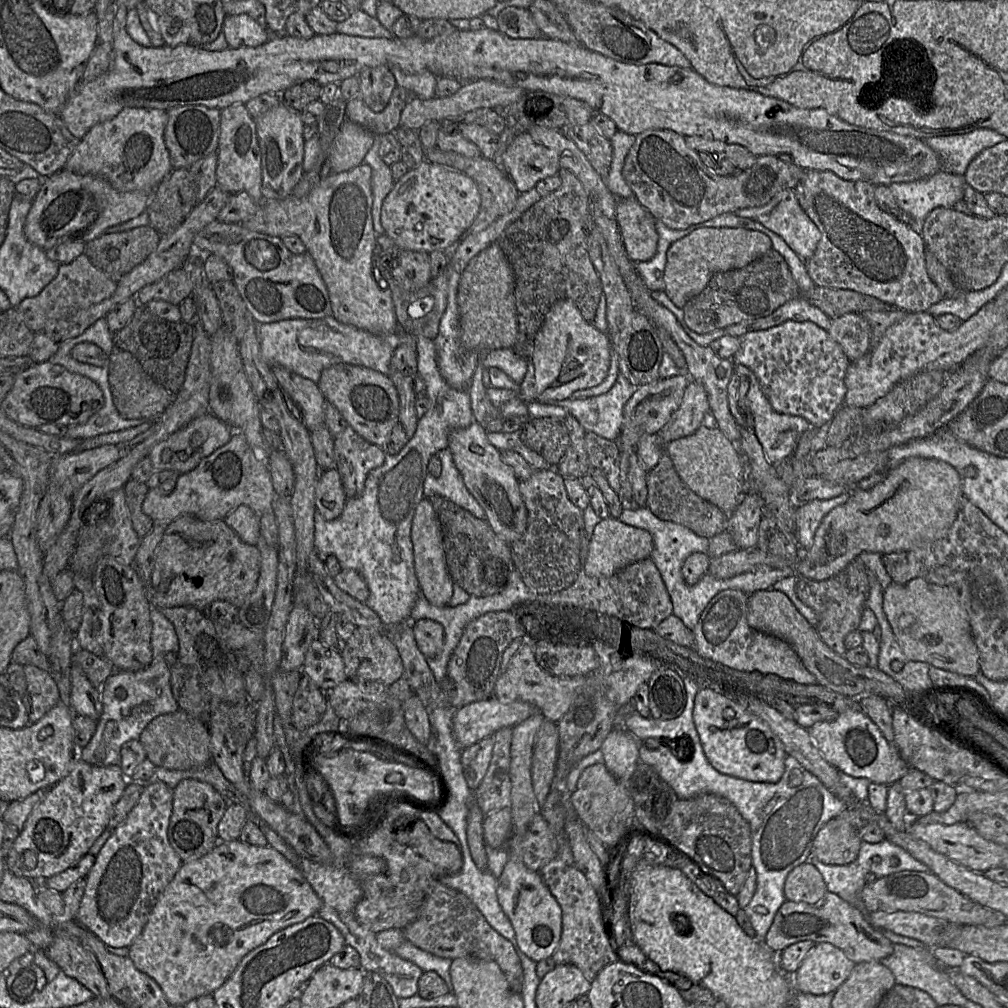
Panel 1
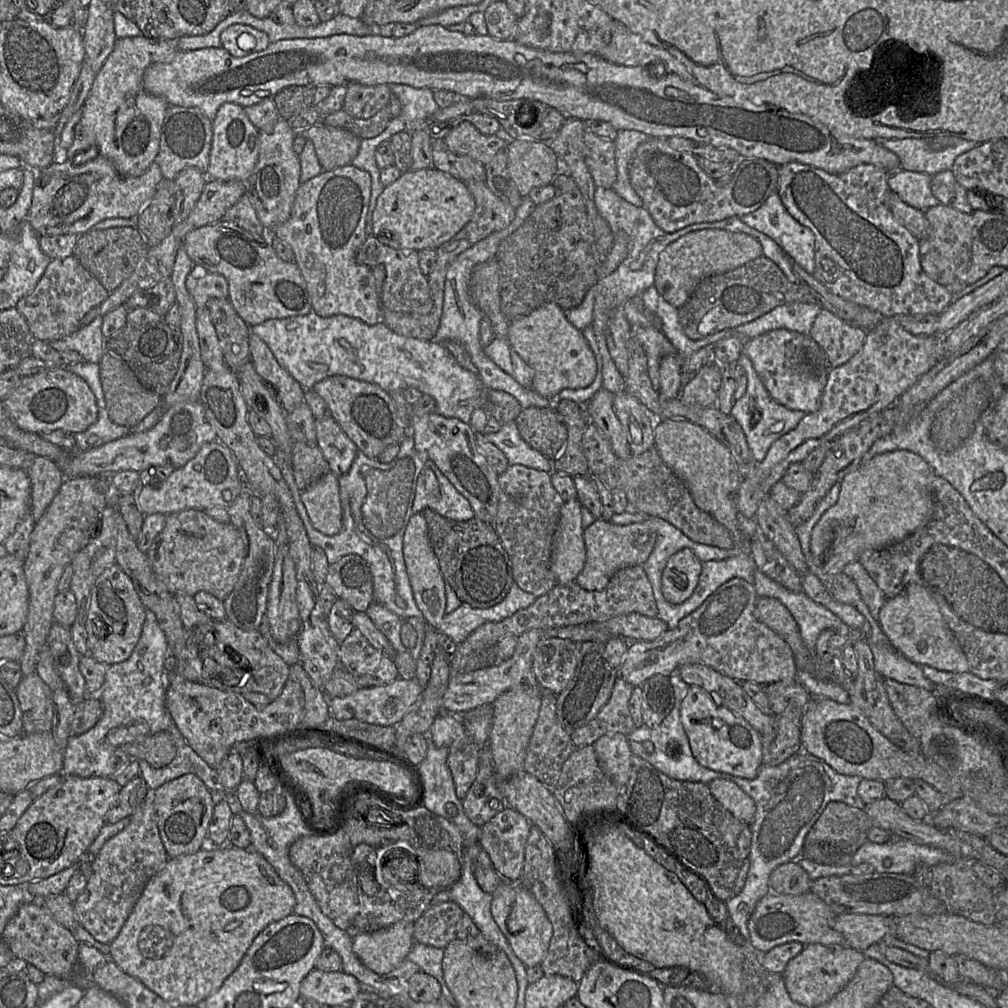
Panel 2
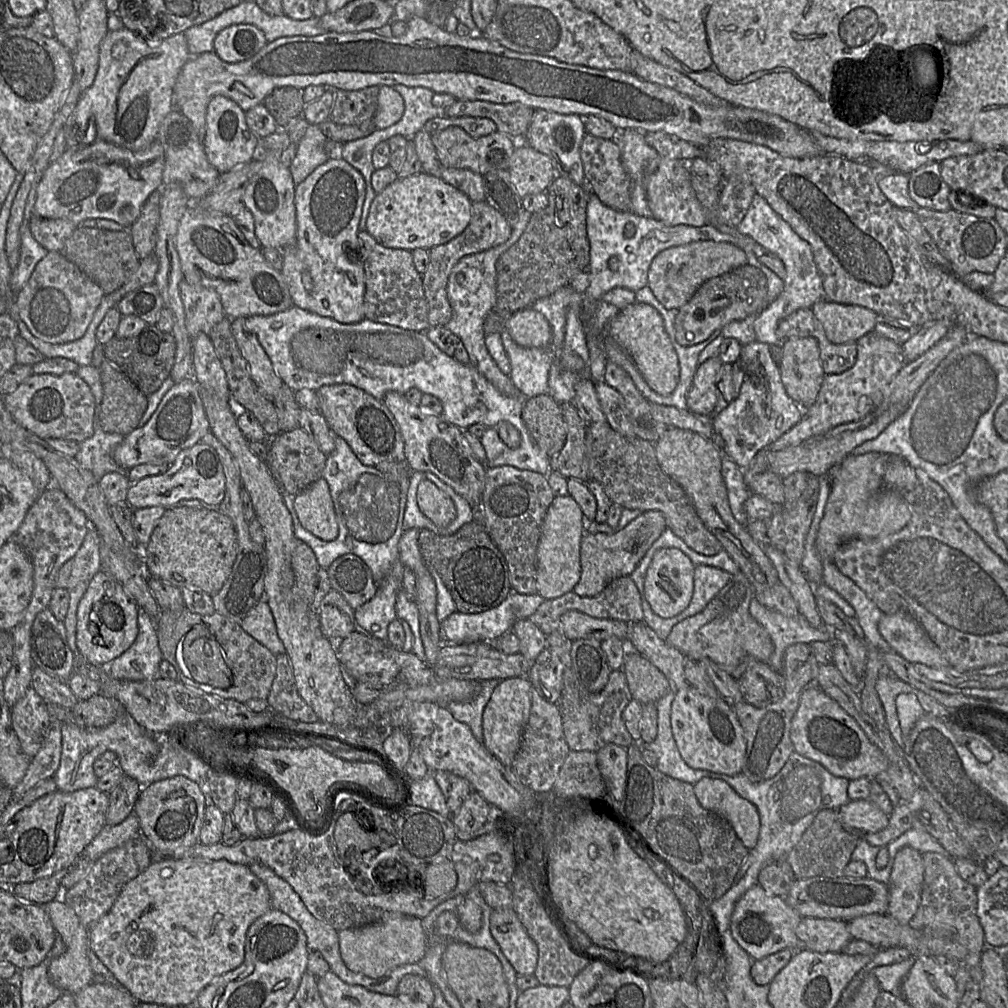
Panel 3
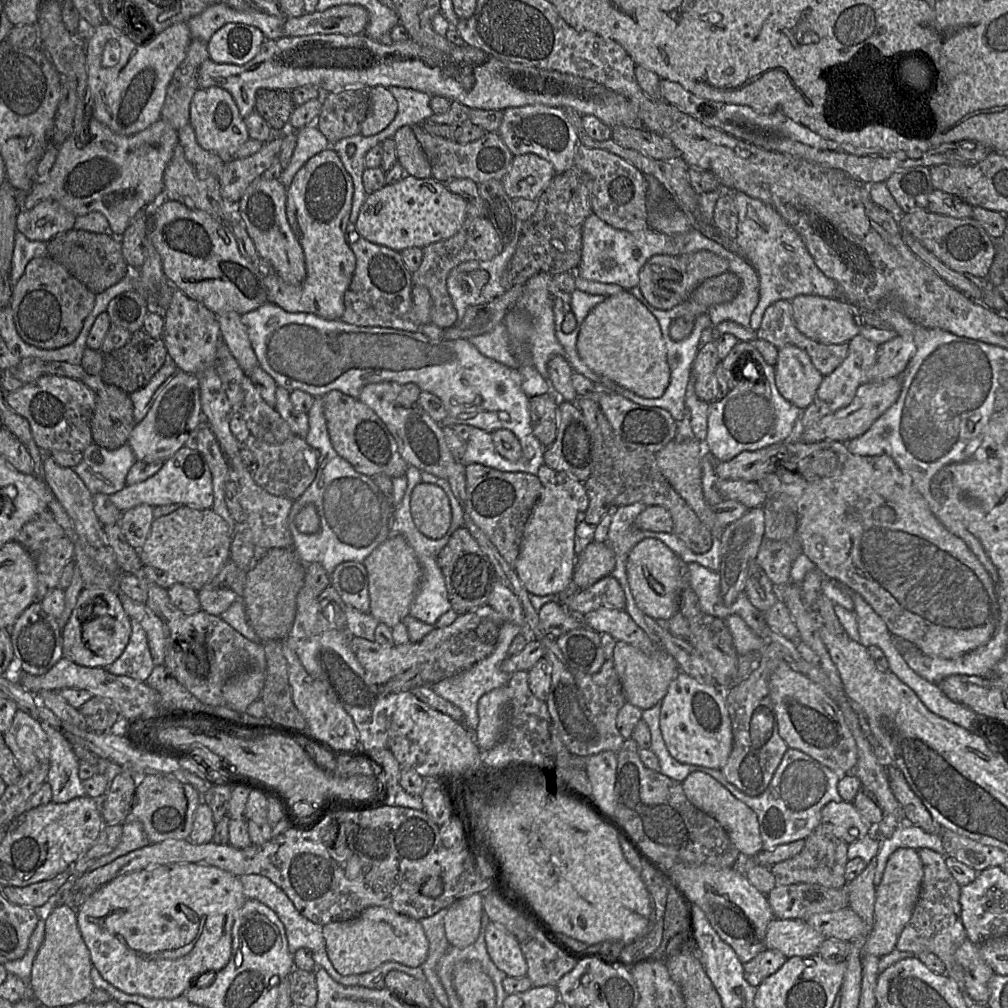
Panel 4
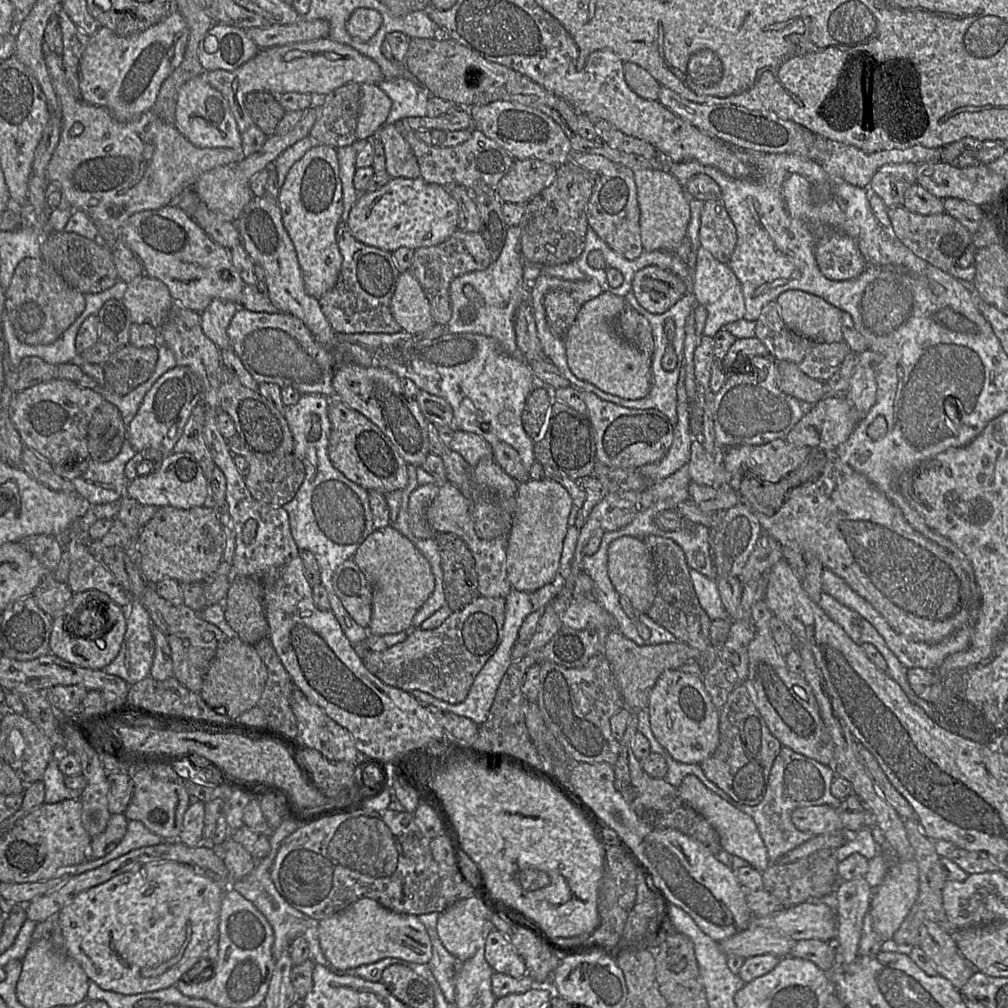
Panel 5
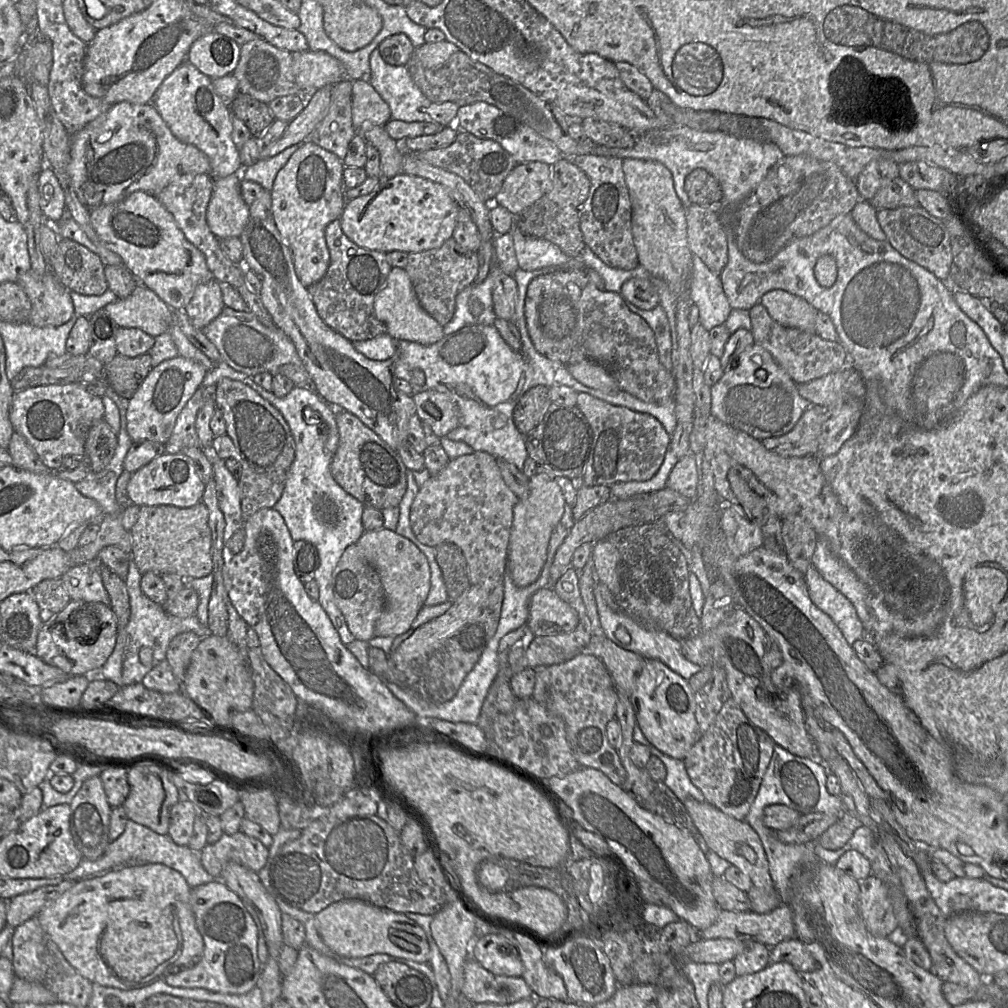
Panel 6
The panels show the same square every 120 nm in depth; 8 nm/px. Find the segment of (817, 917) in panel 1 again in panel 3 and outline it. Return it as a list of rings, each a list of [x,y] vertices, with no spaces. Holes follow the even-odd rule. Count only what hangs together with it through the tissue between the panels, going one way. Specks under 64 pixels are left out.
[[[758,884],[747,890],[736,902],[730,921],[730,931],[734,940],[755,960],[788,948],[793,951],[804,949],[804,943],[795,930],[802,916],[790,907],[784,897],[770,895]]]

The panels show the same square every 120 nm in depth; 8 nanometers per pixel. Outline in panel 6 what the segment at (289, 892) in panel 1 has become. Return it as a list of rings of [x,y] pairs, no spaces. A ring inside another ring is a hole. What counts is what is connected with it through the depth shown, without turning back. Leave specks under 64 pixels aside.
[[[159,863],[124,867],[105,872],[102,875],[76,881],[65,893],[50,905],[41,910],[35,917],[42,929],[58,946],[69,964],[91,983],[121,990],[131,990],[150,985],[156,980],[162,980],[166,975],[189,968],[200,960],[203,953],[203,938],[195,925],[195,918],[190,905],[191,887],[185,878],[176,870]]]

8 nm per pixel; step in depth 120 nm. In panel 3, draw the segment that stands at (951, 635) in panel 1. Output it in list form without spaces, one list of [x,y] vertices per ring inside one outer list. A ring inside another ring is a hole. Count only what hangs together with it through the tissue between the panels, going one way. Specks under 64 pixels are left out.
[[[884,614],[879,620],[878,630],[892,650],[907,661],[929,667],[949,666],[940,649],[910,614]]]

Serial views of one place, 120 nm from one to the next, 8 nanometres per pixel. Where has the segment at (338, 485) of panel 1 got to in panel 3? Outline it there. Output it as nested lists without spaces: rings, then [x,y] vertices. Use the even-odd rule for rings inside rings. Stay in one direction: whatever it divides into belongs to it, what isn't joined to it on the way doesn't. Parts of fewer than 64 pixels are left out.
[[[320,477],[295,495],[294,509],[301,525],[323,541],[338,535],[338,524],[327,481]]]

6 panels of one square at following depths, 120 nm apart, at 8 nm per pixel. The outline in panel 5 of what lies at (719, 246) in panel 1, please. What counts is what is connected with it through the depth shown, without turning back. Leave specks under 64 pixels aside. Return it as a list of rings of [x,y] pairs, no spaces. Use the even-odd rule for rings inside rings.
[[[650,265],[637,271],[632,289],[638,304],[652,314],[663,314],[686,293],[683,280],[669,270]]]

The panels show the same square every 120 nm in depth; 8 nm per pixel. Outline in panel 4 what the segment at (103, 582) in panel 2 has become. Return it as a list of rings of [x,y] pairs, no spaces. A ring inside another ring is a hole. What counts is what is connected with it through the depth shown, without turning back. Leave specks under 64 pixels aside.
[[[88,586],[80,593],[61,634],[64,657],[81,666],[106,668],[123,653],[131,635],[131,622],[114,590]],[[84,604],[93,604],[94,609],[90,618],[81,620]]]

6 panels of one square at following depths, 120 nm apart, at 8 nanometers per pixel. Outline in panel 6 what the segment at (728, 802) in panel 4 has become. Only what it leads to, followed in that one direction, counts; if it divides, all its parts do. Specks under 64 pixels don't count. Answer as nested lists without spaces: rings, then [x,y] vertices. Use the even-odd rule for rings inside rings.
[[[687,798],[683,804],[709,850],[748,875],[753,886],[761,889],[775,888],[761,839],[746,821],[732,818],[706,801]]]

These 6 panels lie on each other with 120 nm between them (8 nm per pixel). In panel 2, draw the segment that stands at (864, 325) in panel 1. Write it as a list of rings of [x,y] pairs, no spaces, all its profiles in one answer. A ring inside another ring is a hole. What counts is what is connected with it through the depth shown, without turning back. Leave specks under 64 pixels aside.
[[[827,309],[816,317],[809,336],[824,350],[829,366],[837,368],[848,362],[863,347],[867,332]]]

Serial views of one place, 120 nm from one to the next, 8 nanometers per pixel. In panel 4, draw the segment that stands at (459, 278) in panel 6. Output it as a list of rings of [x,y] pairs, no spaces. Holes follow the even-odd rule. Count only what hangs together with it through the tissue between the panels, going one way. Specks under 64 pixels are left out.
[[[485,217],[466,218],[460,230],[452,237],[423,248],[420,267],[412,273],[413,285],[425,286],[432,299],[431,323],[442,329],[453,326],[457,311],[447,291],[447,277],[453,268],[467,261],[489,261],[502,252],[503,246],[491,222]]]

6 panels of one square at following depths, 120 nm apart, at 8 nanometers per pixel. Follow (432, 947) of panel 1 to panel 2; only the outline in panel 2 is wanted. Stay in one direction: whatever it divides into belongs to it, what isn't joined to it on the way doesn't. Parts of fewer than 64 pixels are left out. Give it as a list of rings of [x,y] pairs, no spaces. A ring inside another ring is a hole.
[[[454,901],[429,905],[414,922],[416,943],[444,949],[453,940],[462,940],[482,953],[501,950],[486,939],[471,917]]]

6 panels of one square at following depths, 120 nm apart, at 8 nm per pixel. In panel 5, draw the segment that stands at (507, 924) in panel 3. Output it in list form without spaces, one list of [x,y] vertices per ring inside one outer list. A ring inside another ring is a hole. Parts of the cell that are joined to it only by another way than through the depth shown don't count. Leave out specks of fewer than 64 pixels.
[[[496,929],[486,938],[484,958],[495,972],[513,978],[519,978],[526,973],[525,963],[515,947]]]

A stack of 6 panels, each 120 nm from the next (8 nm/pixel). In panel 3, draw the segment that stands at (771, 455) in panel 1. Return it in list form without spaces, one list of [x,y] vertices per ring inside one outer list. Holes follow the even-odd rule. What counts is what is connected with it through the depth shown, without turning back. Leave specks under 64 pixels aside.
[[[757,340],[741,347],[737,361],[740,361],[744,378],[739,394],[725,409],[712,416],[713,428],[724,440],[724,454],[742,469],[750,466],[757,452],[769,446],[795,426],[803,415],[803,409],[785,391],[781,382],[779,366],[773,361],[769,347],[770,345]]]

